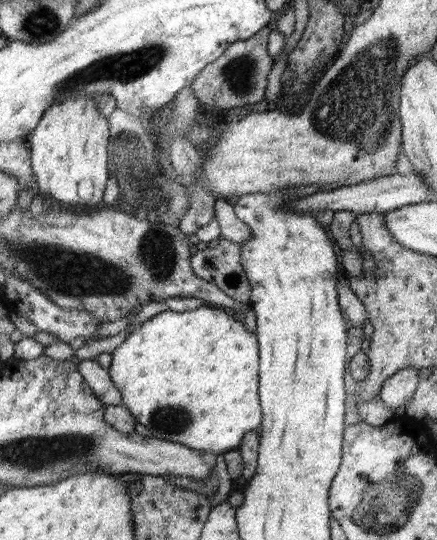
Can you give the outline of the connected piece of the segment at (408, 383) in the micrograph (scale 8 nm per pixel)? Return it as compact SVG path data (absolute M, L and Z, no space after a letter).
M405 367L400 369L395 375L388 377L382 383L378 396L387 409L397 409L397 407L401 407L405 401L410 401L412 395L415 393L419 380L421 379L417 370L419 370L417 367Z

